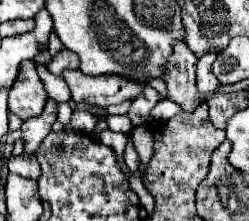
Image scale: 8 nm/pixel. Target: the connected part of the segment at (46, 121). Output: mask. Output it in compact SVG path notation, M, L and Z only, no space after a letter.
M48 100L46 108L44 108L44 112L40 116L30 118L30 120L26 120L22 124L22 140L24 140L22 154L36 154L38 146L50 134L52 124L56 122L56 110L58 110L56 102Z

